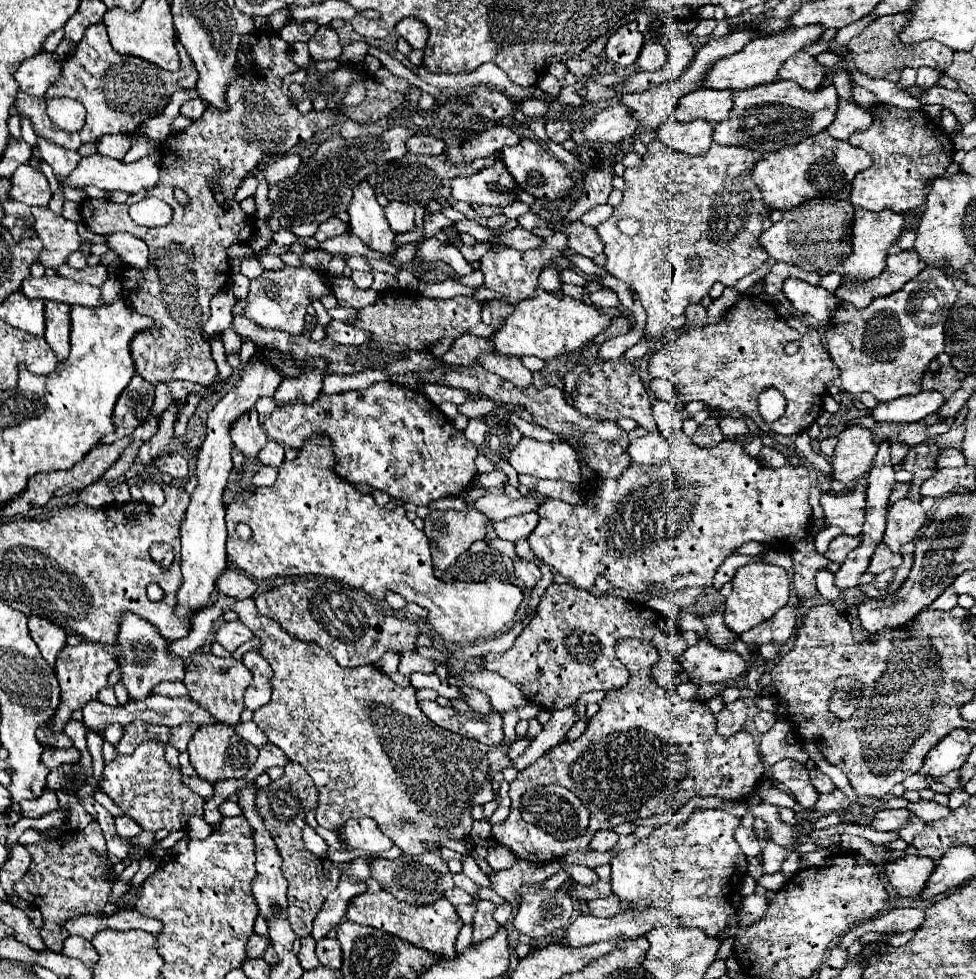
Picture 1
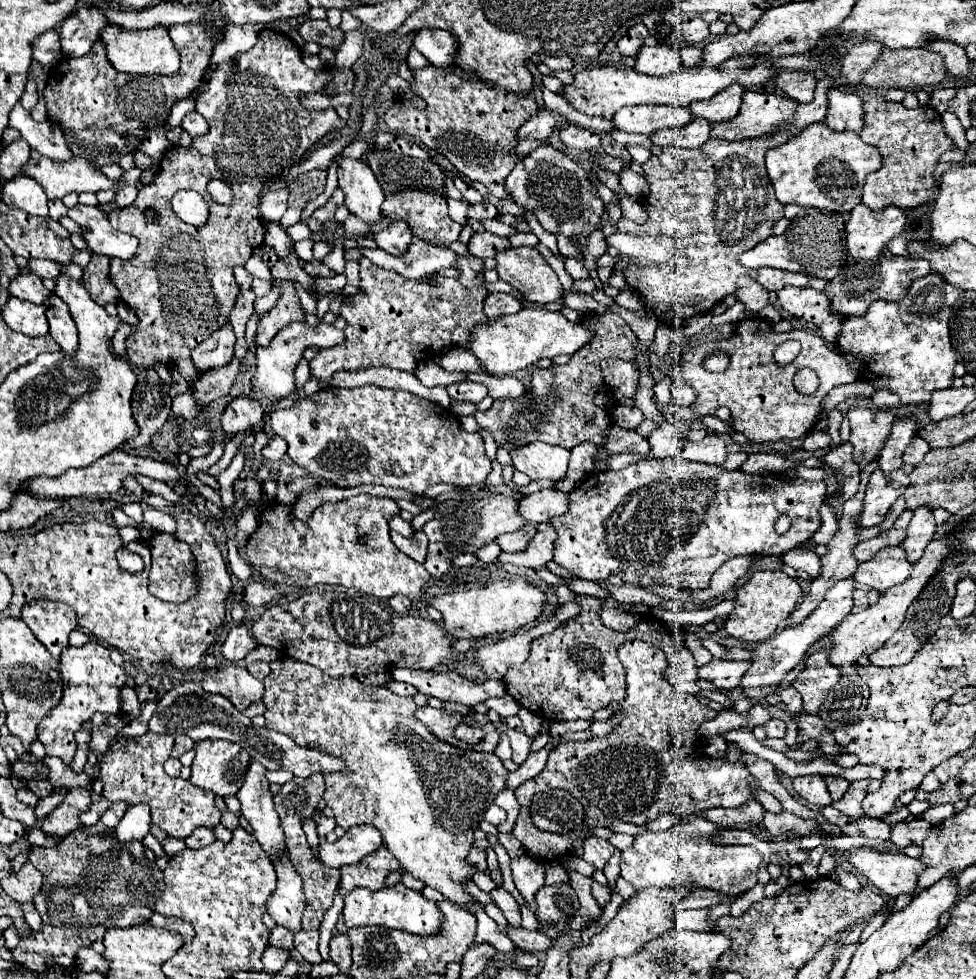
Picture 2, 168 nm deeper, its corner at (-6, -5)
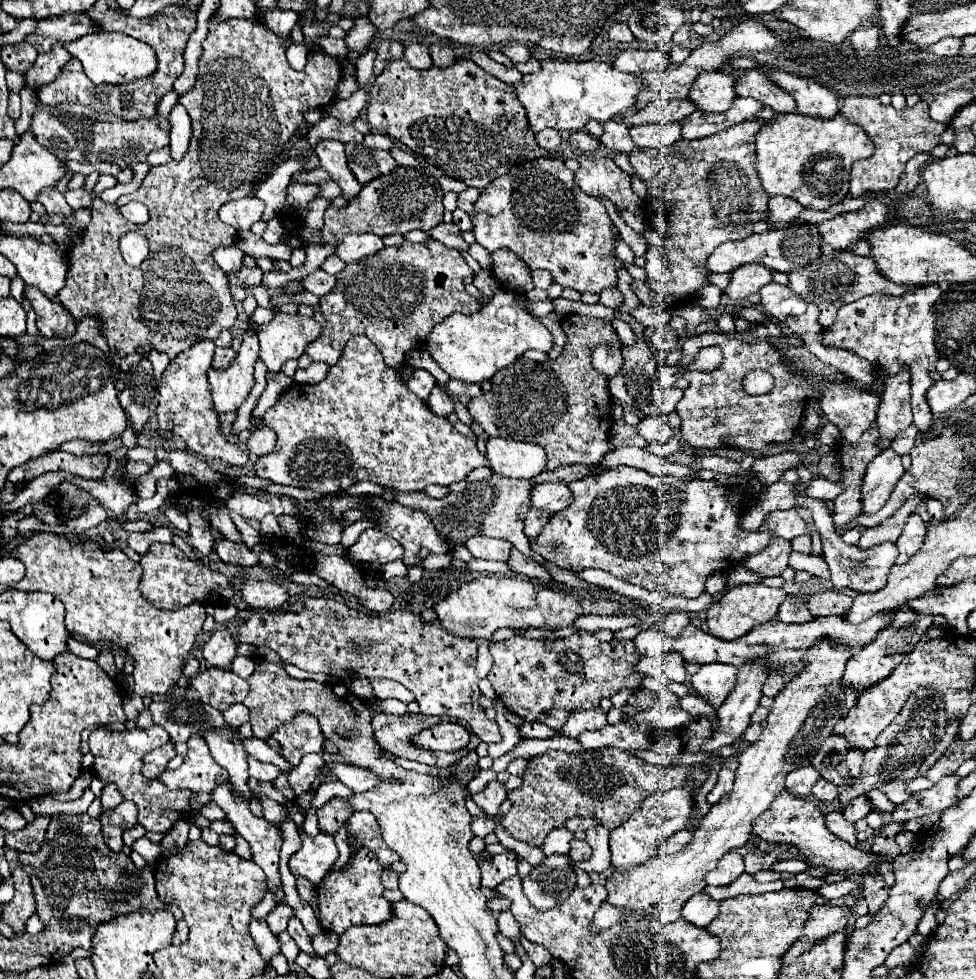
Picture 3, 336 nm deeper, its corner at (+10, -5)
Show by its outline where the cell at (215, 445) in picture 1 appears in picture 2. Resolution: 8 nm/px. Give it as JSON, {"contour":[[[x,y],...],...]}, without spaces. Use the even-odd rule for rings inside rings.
{"contour":[[[292,323],[282,333],[278,333],[268,347],[258,347],[256,351],[256,373],[252,375],[252,395],[256,401],[270,401],[276,403],[282,397],[288,397],[296,385],[294,385],[294,367],[302,359],[302,353],[306,347],[334,347],[344,343],[344,331],[336,329],[334,325],[320,323],[316,327],[308,323]]]}

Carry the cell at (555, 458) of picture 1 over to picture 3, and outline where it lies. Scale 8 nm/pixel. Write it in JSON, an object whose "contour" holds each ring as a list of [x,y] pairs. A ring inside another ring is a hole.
{"contour":[[[490,437],[486,441],[486,447],[488,447],[486,457],[490,461],[490,469],[494,469],[504,477],[530,479],[546,469],[546,453],[538,445],[514,439]]]}

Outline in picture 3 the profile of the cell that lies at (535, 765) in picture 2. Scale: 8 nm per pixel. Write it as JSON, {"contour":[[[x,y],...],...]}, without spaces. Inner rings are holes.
{"contour":[[[492,781],[488,783],[488,787],[482,793],[474,795],[474,803],[486,813],[486,815],[498,815],[500,813],[500,805],[506,799],[506,789],[500,781]]]}

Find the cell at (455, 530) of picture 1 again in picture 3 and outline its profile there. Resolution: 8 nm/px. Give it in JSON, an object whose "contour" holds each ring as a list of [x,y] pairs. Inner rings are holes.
{"contour":[[[492,473],[490,479],[486,481],[474,481],[468,483],[468,487],[460,493],[448,493],[442,499],[434,499],[424,495],[422,491],[416,493],[402,493],[400,497],[416,497],[414,507],[426,511],[432,517],[432,523],[436,525],[436,529],[440,529],[442,535],[450,537],[452,541],[456,541],[458,545],[462,545],[462,541],[466,543],[466,539],[474,537],[474,535],[486,535],[486,537],[498,537],[498,539],[508,539],[520,553],[536,559],[538,563],[542,563],[552,579],[556,579],[558,583],[564,583],[568,587],[574,589],[586,589],[590,591],[594,585],[588,585],[586,581],[578,579],[574,575],[574,571],[568,569],[560,569],[552,563],[546,563],[544,559],[540,559],[528,545],[528,537],[524,537],[524,519],[526,513],[530,509],[530,489],[532,489],[532,481],[530,479],[510,479],[510,477],[502,477],[498,473]]]}

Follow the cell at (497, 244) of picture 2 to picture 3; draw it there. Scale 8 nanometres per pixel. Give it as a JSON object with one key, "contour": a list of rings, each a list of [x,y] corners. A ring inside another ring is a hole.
{"contour":[[[440,223],[436,225],[436,229],[428,231],[428,235],[440,243],[444,243],[446,247],[452,249],[468,249],[468,243],[460,237],[460,229],[454,223]]]}

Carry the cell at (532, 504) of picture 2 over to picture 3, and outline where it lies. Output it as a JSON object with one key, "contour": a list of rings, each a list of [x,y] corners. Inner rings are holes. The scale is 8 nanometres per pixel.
{"contour":[[[546,481],[532,489],[532,507],[558,513],[572,503],[572,491],[562,481]]]}

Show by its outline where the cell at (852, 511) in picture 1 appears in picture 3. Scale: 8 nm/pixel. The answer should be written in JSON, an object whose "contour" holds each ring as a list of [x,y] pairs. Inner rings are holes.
{"contour":[[[884,449],[874,461],[870,461],[862,485],[864,515],[872,515],[882,509],[902,475],[902,459],[892,449]]]}

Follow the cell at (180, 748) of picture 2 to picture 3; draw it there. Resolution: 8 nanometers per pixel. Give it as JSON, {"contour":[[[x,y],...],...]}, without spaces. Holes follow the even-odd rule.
{"contour":[[[166,743],[154,751],[150,751],[148,755],[144,755],[144,763],[156,763],[160,767],[166,767],[168,761],[174,757],[174,743]]]}

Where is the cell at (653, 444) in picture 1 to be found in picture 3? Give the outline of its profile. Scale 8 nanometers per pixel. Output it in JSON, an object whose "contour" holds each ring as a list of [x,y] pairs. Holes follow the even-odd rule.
{"contour":[[[644,417],[638,425],[638,433],[648,441],[658,441],[658,443],[666,443],[672,435],[674,435],[674,429],[662,421],[660,417]]]}

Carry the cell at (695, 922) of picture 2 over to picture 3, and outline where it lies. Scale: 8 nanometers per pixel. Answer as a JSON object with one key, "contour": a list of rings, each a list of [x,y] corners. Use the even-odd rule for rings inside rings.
{"contour":[[[704,891],[690,897],[690,901],[682,909],[682,917],[694,923],[696,927],[706,927],[712,919],[718,917],[718,913],[720,913],[720,903],[712,901],[712,897],[708,897],[708,893]]]}

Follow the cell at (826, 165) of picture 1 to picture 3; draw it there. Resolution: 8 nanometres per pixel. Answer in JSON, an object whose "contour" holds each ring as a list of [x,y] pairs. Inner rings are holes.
{"contour":[[[782,113],[776,115],[774,123],[762,125],[756,133],[756,169],[764,191],[768,195],[792,197],[808,209],[828,209],[840,203],[848,195],[852,163],[872,153],[872,139],[840,113],[834,119]]]}

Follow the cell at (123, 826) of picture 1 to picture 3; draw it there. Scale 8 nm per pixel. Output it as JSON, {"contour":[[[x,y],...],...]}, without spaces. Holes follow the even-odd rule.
{"contour":[[[122,801],[118,807],[108,809],[102,813],[102,835],[106,845],[114,851],[120,853],[122,849],[122,835],[126,829],[136,827],[138,819],[136,819],[136,805],[132,805],[132,801]]]}

